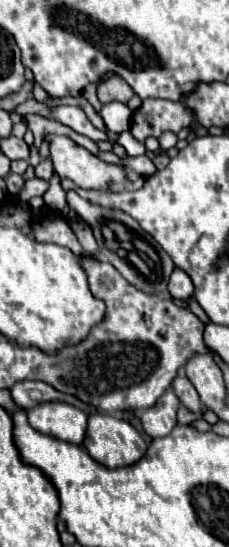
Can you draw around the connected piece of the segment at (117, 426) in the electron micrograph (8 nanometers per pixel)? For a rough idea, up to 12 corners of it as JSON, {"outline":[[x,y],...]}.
{"outline":[[95,411],[83,447],[117,469],[147,443],[129,421]]}

